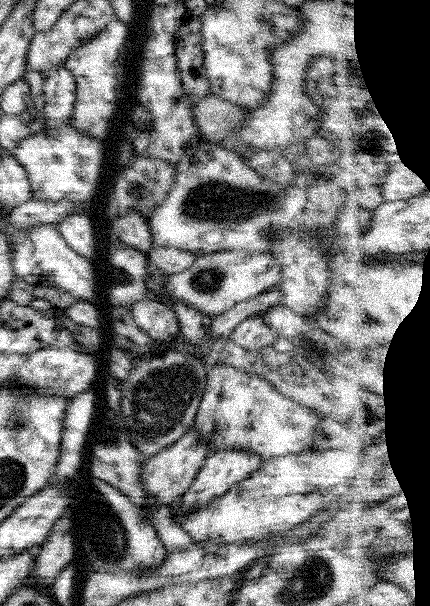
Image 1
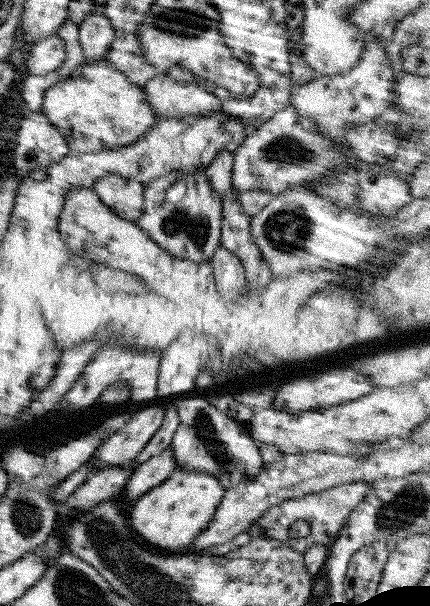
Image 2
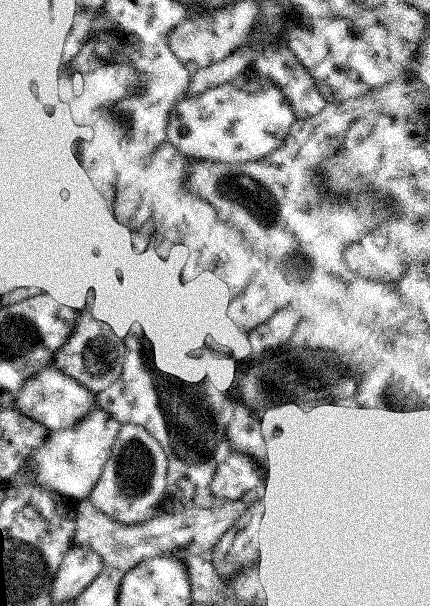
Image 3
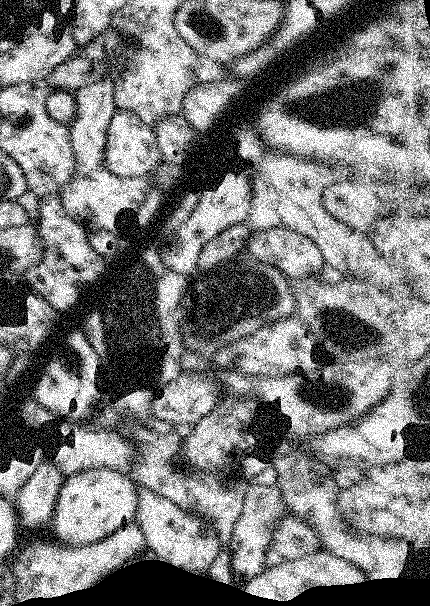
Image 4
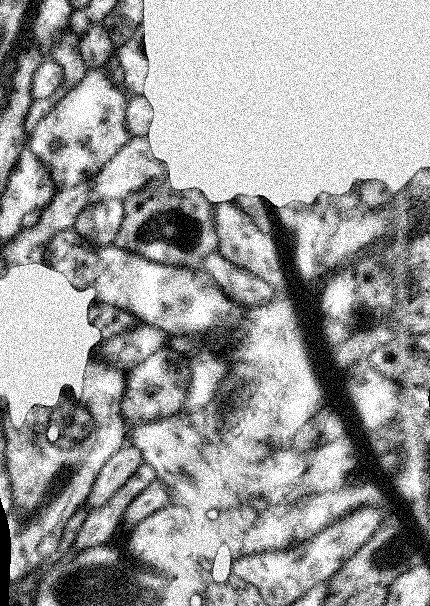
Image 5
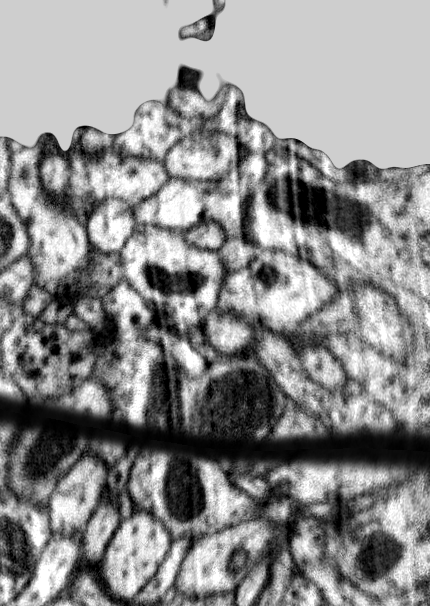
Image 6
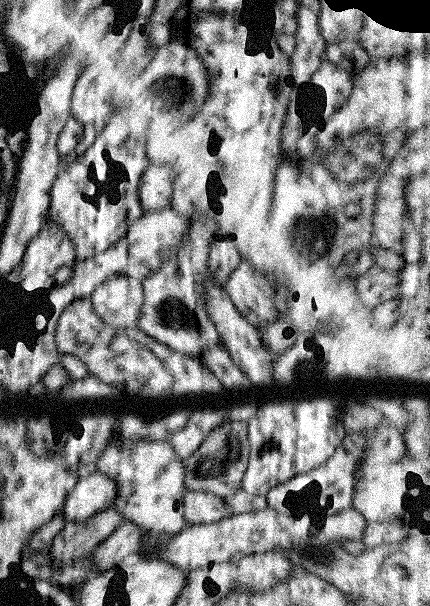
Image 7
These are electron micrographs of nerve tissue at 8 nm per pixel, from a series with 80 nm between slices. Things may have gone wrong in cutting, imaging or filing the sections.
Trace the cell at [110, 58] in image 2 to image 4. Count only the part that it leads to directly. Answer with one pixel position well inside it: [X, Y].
[159, 64]

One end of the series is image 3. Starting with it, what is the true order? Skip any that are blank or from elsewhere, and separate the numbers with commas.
3, 4, 6, 1, 2, 5, 7

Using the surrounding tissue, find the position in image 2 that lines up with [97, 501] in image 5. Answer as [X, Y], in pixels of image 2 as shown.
[117, 445]

